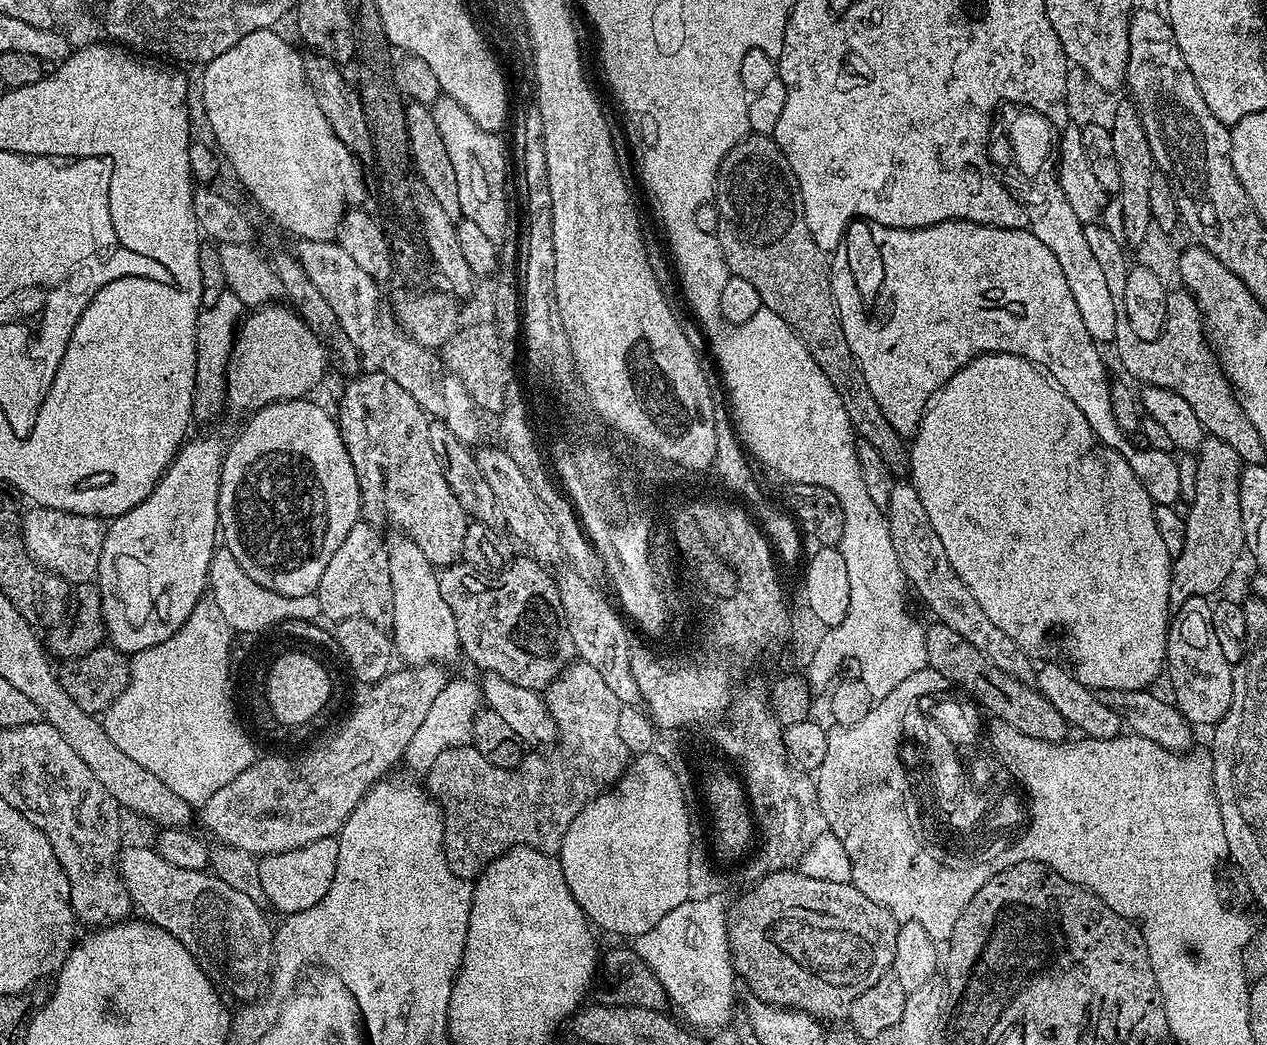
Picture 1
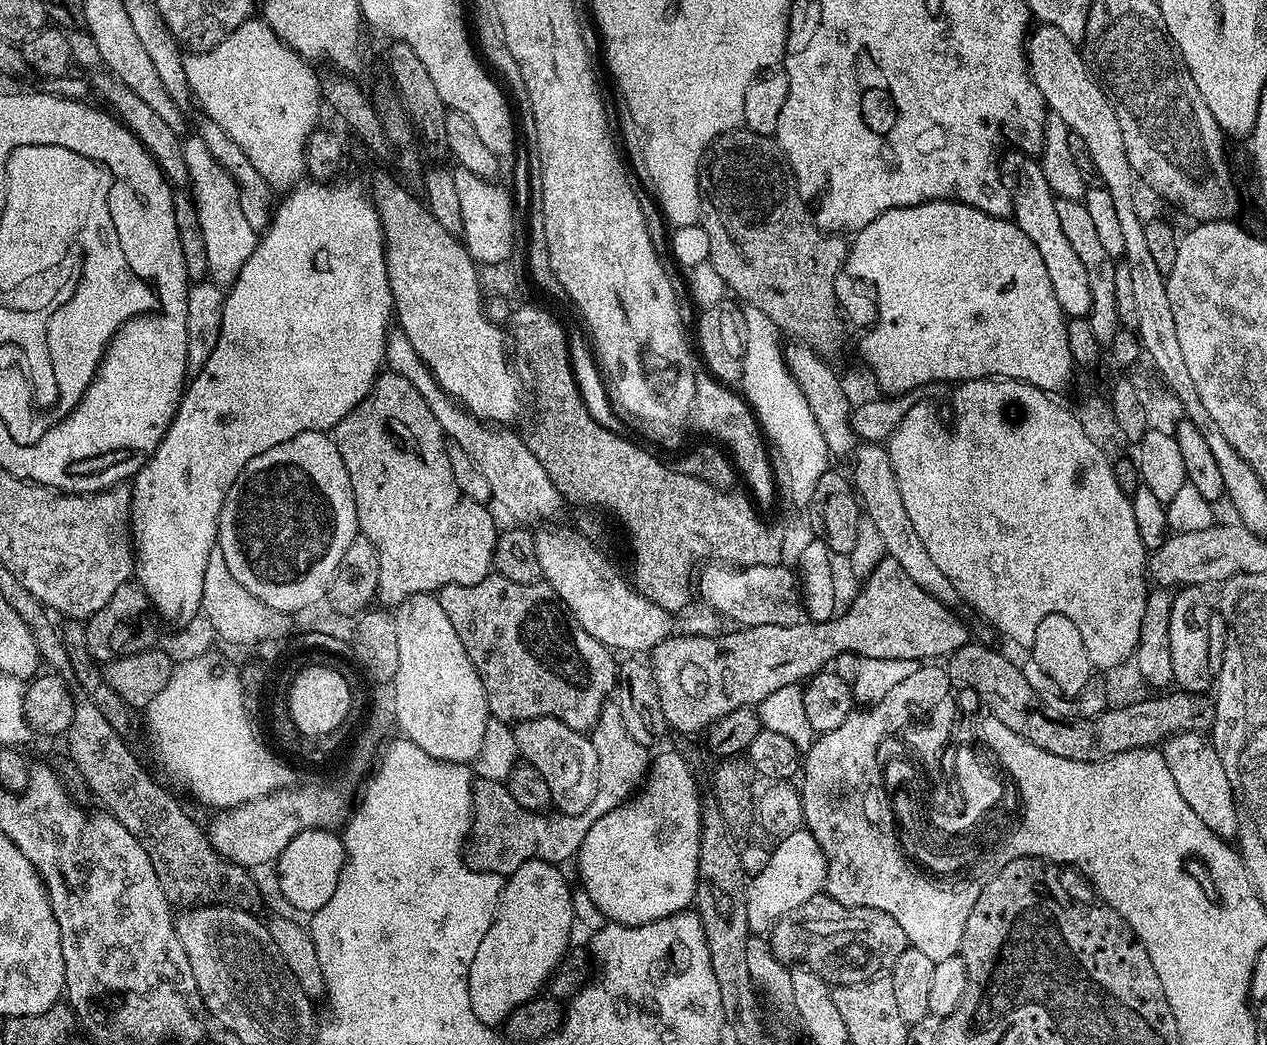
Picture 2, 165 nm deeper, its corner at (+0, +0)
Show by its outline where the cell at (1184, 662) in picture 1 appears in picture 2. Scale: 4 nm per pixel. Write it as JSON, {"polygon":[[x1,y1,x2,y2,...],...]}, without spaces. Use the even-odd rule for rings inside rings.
{"polygon":[[1184,586,1172,597,1170,610,1170,659,1173,666,1175,687,1186,692,1207,693,1214,684,1214,665,1210,662,1210,618,1214,615,1214,608,1208,605,1204,597,1205,589,1200,586]]}

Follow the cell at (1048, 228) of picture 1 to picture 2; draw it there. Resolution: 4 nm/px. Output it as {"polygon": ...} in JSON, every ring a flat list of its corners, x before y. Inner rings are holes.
{"polygon":[[1057,197,1050,198,1014,198,1012,199,1011,219,1038,246,1042,262,1046,265,1046,274,1050,274,1050,286,1054,286,1054,298,1062,306,1065,317,1087,317,1090,310,1090,281,1086,275,1086,266,1078,258,1078,253,1070,246,1062,226,1058,223]]}

